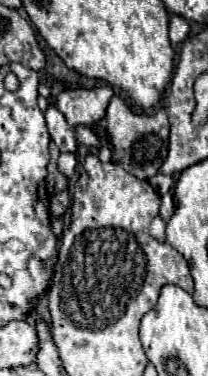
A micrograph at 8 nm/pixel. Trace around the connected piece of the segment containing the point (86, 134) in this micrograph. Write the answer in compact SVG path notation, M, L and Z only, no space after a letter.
M76 127L76 137L78 137L80 143L84 143L88 147L100 147L98 137L88 127Z

